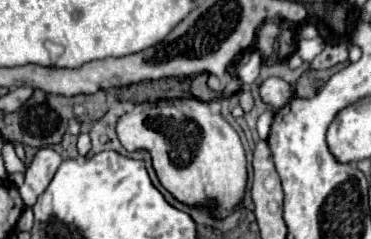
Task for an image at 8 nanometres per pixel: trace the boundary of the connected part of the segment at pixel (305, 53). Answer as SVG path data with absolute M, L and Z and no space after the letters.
M320 36L316 40L300 40L298 42L298 54L304 58L304 62L312 62L322 50L324 50L324 42Z

